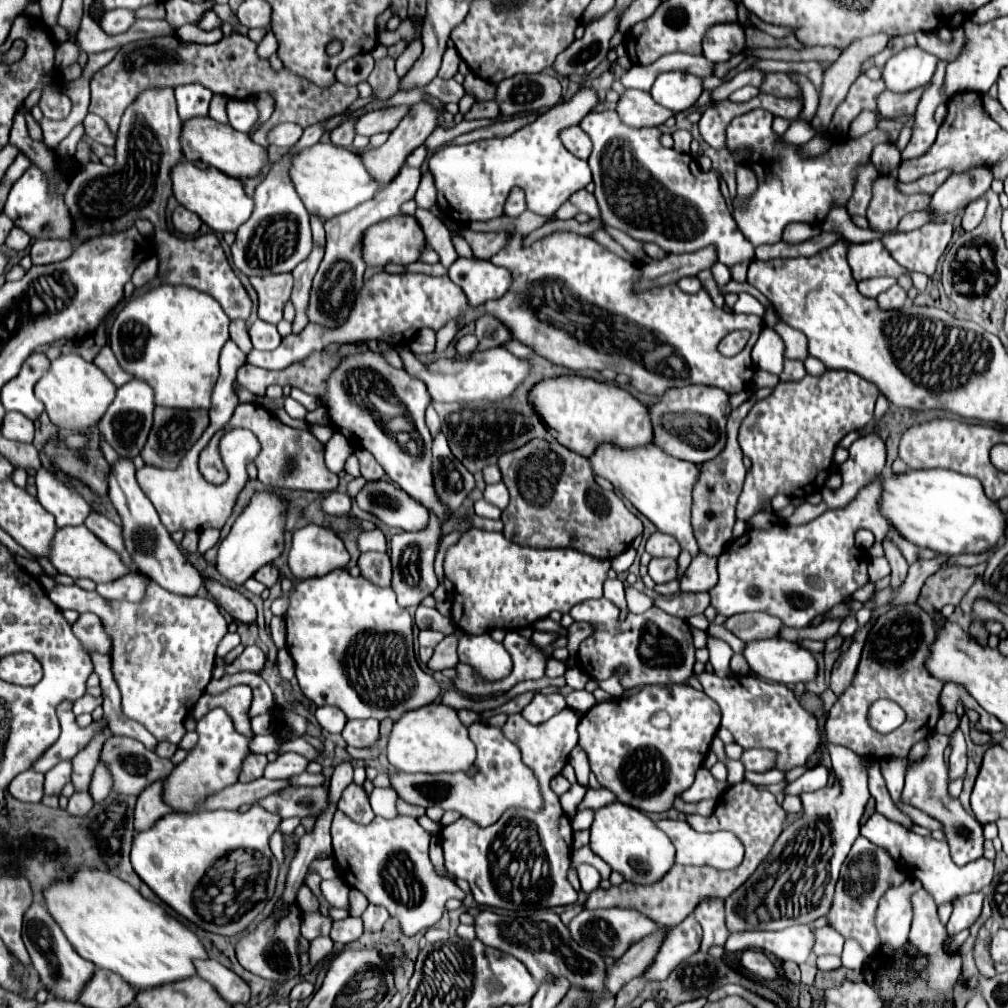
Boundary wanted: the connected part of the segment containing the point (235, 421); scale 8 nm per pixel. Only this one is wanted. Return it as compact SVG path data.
M241 403L237 405L227 427L247 427L261 441L261 453L257 457L259 481L271 489L287 489L287 491L317 491L331 493L339 485L339 477L331 473L323 463L323 443L319 443L309 431L293 429L283 425L271 411L267 411L259 403Z

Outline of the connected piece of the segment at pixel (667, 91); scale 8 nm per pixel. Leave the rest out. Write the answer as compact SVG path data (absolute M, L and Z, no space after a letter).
M679 71L661 73L655 79L649 93L651 93L655 103L659 103L659 105L663 105L675 113L687 111L693 107L693 103L703 93L701 77L679 73Z

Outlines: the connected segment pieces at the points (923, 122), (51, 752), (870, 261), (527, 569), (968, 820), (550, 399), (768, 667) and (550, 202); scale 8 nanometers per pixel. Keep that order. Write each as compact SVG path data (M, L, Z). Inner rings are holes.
M939 61L937 71L933 75L931 87L923 93L917 111L915 111L915 123L913 123L913 135L911 141L907 143L907 147L903 149L901 157L909 159L909 157L921 157L923 153L927 153L927 149L933 145L935 137L937 137L937 129L939 123L935 121L935 109L937 105L943 101L941 97L941 85L943 85L943 77L945 77L945 61Z
M71 702L60 703L57 707L57 717L61 726L61 737L33 763L31 769L39 773L47 773L51 767L55 767L59 761L71 761L75 753L85 749L89 741L102 731L102 726L107 724L106 718L102 716L97 720L81 729L75 721L75 715L72 713Z
M875 239L869 243L851 243L849 253L847 253L849 267L853 271L855 281L863 279L873 279L873 277L901 277L901 275L911 275L911 271L903 269L899 263L893 261L893 257L887 253L885 245Z
M469 529L461 535L457 545L449 547L443 567L455 587L451 607L453 625L463 633L481 635L489 633L495 627L517 631L525 627L525 621L533 625L535 621L549 617L551 611L569 613L571 607L581 601L603 597L603 581L607 579L611 561L599 561L575 549L533 549L505 539L503 533Z
M935 733L935 749L929 749L925 757L921 757L919 761L907 761L907 773L905 773L905 789L903 789L902 799L905 803L921 809L923 813L931 815L933 819L941 821L943 825L943 833L945 833L945 841L949 843L951 849L951 859L955 861L955 865L967 865L969 861L975 861L983 855L983 829L979 825L979 821L969 815L959 799L953 799L949 795L949 775L947 775L947 767L943 763L943 751L947 747L949 737Z
M555 377L533 387L529 401L541 415L549 433L567 449L591 457L599 445L615 445L619 449L637 449L653 443L649 409L625 389L597 383L587 377Z
M781 637L749 641L743 655L749 667L767 681L795 685L817 679L819 667L815 657L797 643Z
M581 89L571 101L551 107L531 125L515 131L505 139L483 139L469 145L447 145L429 157L429 169L435 175L437 205L443 217L459 223L487 221L503 215L503 205L512 188L525 189L527 209L539 215L553 215L575 191L591 183L587 161L571 155L559 141L563 127L577 125L593 107L597 95ZM443 197L447 203L443 203Z

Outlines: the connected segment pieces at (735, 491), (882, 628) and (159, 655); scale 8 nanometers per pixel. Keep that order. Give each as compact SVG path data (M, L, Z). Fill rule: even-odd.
M755 397L747 399L743 405L739 405L737 409L731 411L729 421L727 421L727 445L721 451L721 455L717 455L711 463L703 463L701 465L701 475L699 481L695 485L693 491L693 531L699 543L699 549L703 553L707 553L707 557L719 557L725 549L725 545L731 545L733 541L733 523L735 523L735 507L737 507L737 499L745 481L745 467L743 467L743 453L739 449L737 443L737 431L741 421L747 417L747 413L751 411L751 407L757 403Z
M919 603L893 605L887 613L877 617L869 629L851 687L837 699L837 703L827 713L825 721L827 739L835 745L843 745L859 755L869 755L873 759L885 759L885 757L907 759L911 747L927 739L935 731L935 725L941 717L939 693L945 683L939 681L937 677L931 677L931 673L925 667L935 637L937 629L933 617ZM877 699L891 699L899 703L907 713L907 721L891 735L877 733L875 729L871 729L867 721L869 707Z
M157 581L147 583L145 597L137 603L131 601L109 601L101 597L96 591L85 591L77 585L55 585L47 591L49 599L63 611L75 609L77 613L91 611L101 617L105 633L111 641L111 671L121 689L121 711L127 719L133 719L147 727L155 735L157 741L179 743L185 735L183 719L187 711L197 703L203 695L207 683L211 681L211 667L215 665L215 651L219 641L227 633L227 621L219 613L217 605L203 597L183 597L175 595L157 585Z

